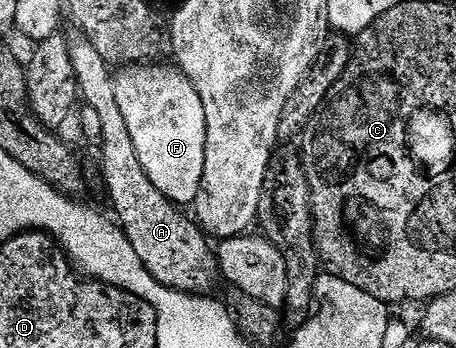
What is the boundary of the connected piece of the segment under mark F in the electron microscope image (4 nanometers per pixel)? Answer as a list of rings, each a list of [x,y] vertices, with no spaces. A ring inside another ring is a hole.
[[[141,63],[121,68],[115,74],[118,107],[122,110],[122,119],[126,119],[126,128],[130,131],[130,139],[134,139],[134,151],[138,151],[138,159],[142,163],[142,167],[146,171],[150,183],[154,183],[154,187],[158,187],[158,191],[162,191],[165,199],[172,202],[173,205],[177,207],[185,207],[184,205],[191,206],[195,202],[198,191],[200,190],[204,160],[206,159],[206,111],[202,111],[202,99],[198,95],[198,91],[194,91],[194,87],[187,75],[180,72],[175,64],[164,64],[168,63]]]

